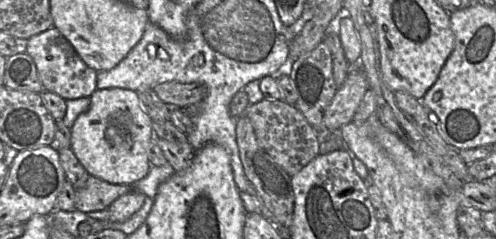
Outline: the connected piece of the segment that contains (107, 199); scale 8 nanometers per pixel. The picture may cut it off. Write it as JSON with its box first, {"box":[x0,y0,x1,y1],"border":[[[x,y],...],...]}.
{"box":[75,175,132,213],"border":[[[90,175],[85,185],[75,190],[75,209],[83,213],[102,211],[107,209],[119,196],[132,190],[132,185],[111,184]]]}

